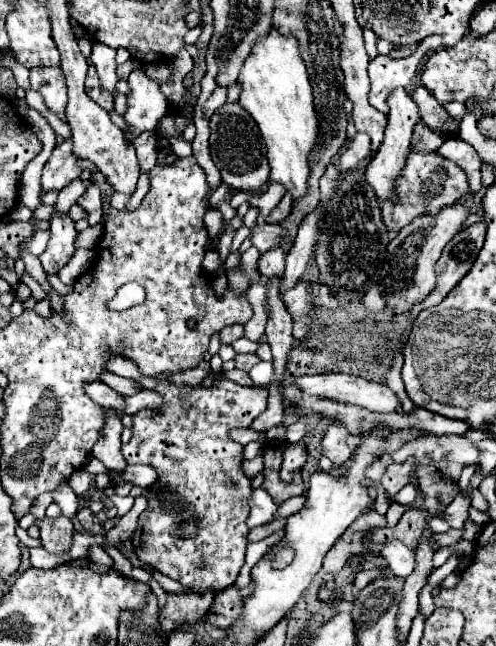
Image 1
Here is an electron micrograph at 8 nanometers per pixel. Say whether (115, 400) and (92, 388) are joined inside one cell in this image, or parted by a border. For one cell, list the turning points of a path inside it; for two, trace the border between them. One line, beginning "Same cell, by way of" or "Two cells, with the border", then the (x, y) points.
Same cell, by way of (102, 399)

